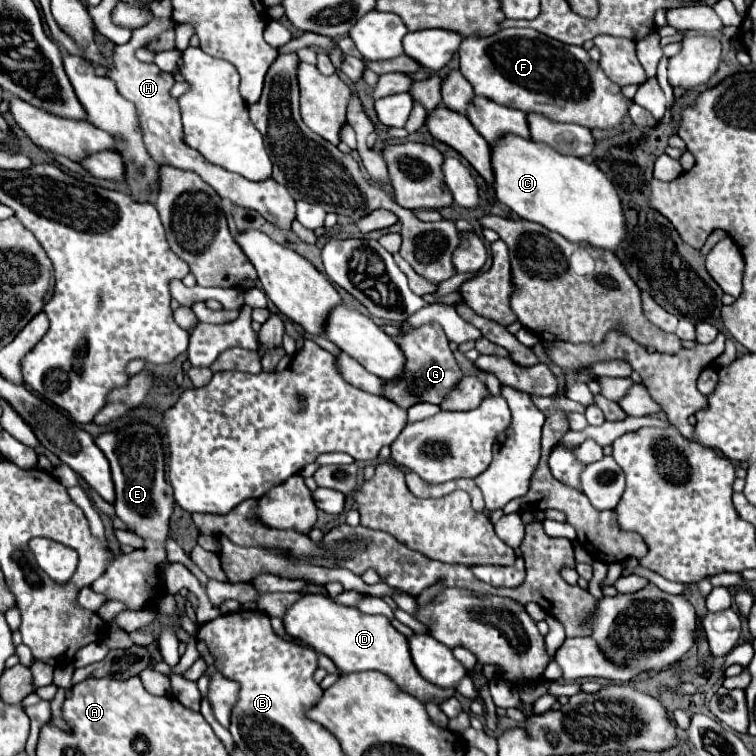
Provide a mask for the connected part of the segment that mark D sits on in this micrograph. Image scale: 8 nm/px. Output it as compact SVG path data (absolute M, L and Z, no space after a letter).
M309 595L293 603L287 613L283 615L285 629L289 635L295 639L301 639L303 643L309 643L315 651L327 655L337 669L347 675L355 671L365 671L365 669L377 669L389 675L405 693L415 695L419 701L429 703L433 701L435 705L441 705L445 699L449 699L453 693L445 691L429 681L425 681L419 673L417 667L411 661L409 653L409 639L401 635L387 617L383 615L365 615L359 609L339 605L331 601L329 597L323 595Z

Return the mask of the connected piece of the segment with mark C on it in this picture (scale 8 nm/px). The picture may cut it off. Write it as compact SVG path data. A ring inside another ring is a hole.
M505 135L497 147L491 147L491 165L495 173L495 195L497 199L507 205L513 213L517 213L521 219L539 223L547 227L549 231L555 231L563 235L571 243L587 243L595 249L605 249L611 253L617 253L619 245L627 237L627 219L623 213L621 199L613 187L613 183L607 179L603 171L599 171L595 165L585 163L579 157L569 157L553 151L545 143L535 143L529 139L521 139L519 135Z

